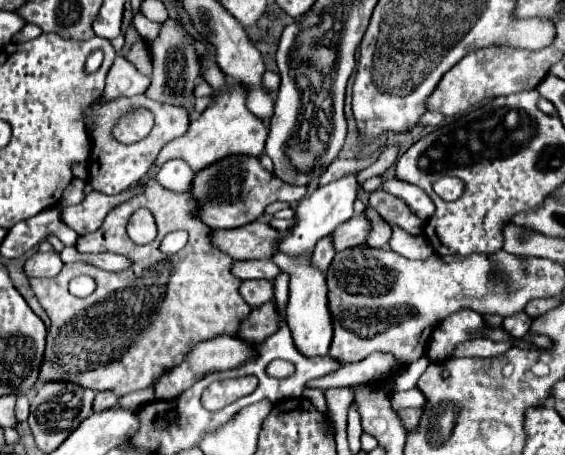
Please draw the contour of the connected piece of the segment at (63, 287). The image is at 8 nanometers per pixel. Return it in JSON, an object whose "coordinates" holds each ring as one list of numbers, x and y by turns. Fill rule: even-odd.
{"coordinates":[[151,179,143,195,133,197,131,201,107,213,103,225,95,233,83,235,77,241,79,253,121,253,123,257,133,257,133,269,125,269,125,273,111,273,111,271,97,269,89,263,77,261,77,263,63,265,61,273,53,279,35,279,35,277,29,279,35,297,39,299,41,307,51,319,41,373,33,389,39,389,41,385,45,385,45,381,65,381,65,383,81,385,85,389,93,389,95,393,99,393,101,389,113,389,117,397,123,397,127,393,151,387,153,381,165,369,179,365,195,343,225,333,233,335,237,331,239,323,249,315,251,307,239,295,241,279,237,279,229,271,233,259,211,245,209,241,211,229,203,225,197,217,189,215,193,207,195,203,189,193,169,193,169,189,161,187,155,179],[141,207,149,209,157,223,157,237,147,245,137,245,127,235,127,223,133,211],[171,231,187,231,189,243,175,255,163,255,159,251,159,243],[77,275,89,275,95,279,97,289,89,297,75,297,69,293,67,285]]}

